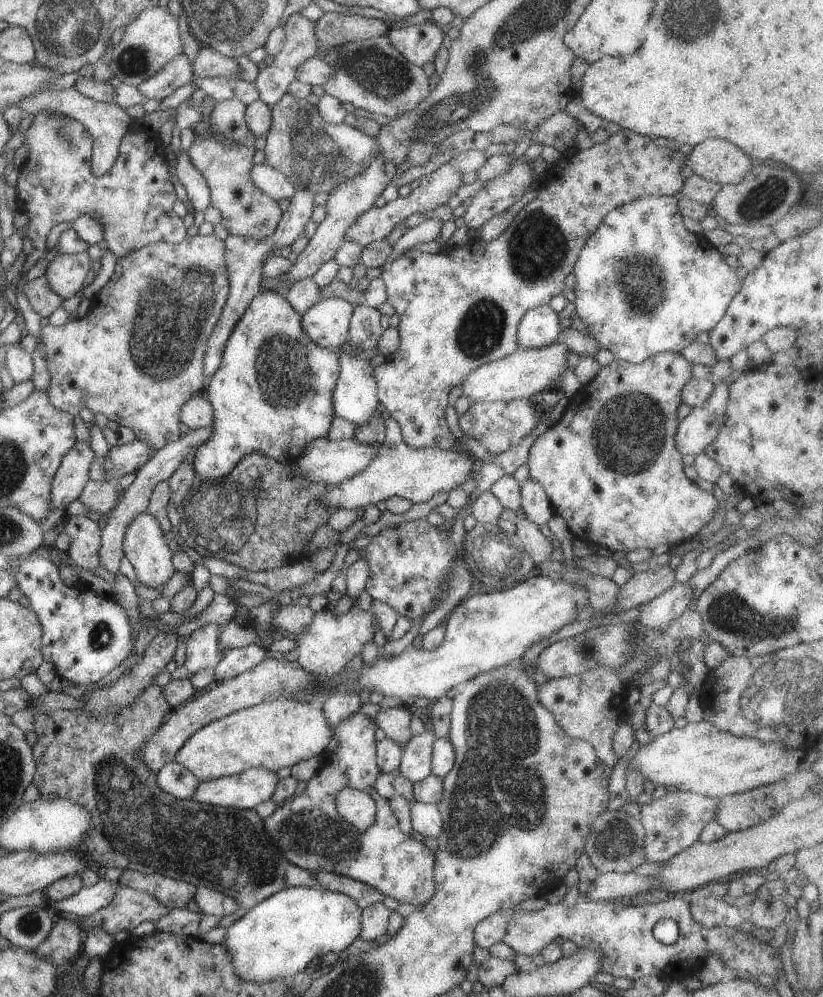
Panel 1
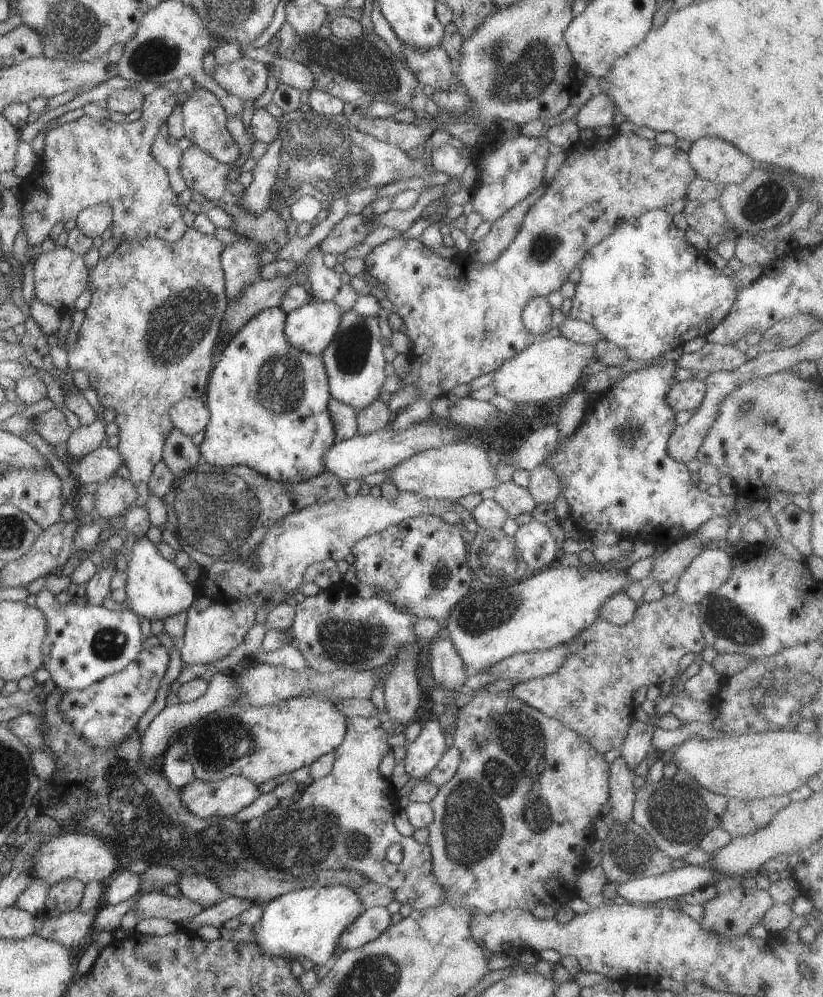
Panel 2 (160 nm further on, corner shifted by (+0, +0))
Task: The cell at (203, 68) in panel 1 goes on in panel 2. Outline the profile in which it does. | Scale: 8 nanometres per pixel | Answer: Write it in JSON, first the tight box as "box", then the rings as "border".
{"box":[211,57,266,100],"border":[[[241,57],[232,62],[214,62],[211,80],[229,95],[254,100],[266,89],[266,66]]]}

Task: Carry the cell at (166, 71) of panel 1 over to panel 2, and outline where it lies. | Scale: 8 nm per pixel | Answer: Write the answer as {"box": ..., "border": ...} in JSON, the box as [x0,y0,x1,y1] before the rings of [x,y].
{"box":[17,88,187,251],"border":[[[156,88],[152,93],[143,97],[141,115],[135,122],[115,124],[95,122],[87,116],[59,124],[45,132],[43,148],[38,152],[38,160],[33,176],[41,176],[41,180],[27,176],[17,185],[19,188],[20,210],[22,211],[22,228],[27,248],[35,251],[44,239],[48,238],[51,228],[59,222],[66,222],[77,217],[77,214],[89,206],[107,204],[111,208],[111,238],[121,244],[143,238],[162,239],[166,242],[176,242],[185,234],[187,226],[183,223],[183,209],[177,206],[176,195],[171,190],[166,171],[151,157],[153,138],[161,123],[177,104],[174,93]]]}

